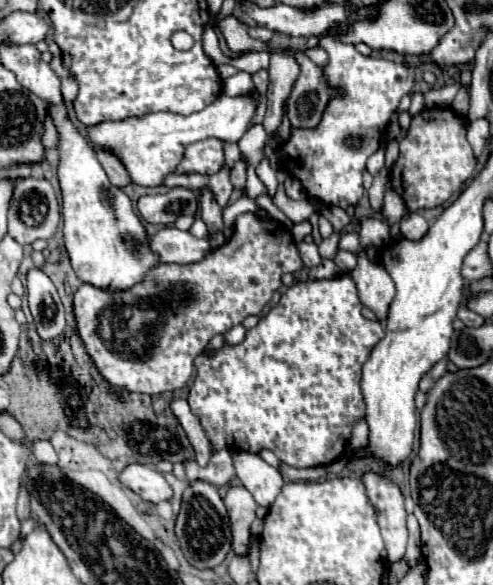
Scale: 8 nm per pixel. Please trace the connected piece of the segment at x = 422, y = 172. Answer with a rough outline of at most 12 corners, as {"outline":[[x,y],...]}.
{"outline":[[448,107],[412,117],[390,171],[410,211],[472,177],[466,123]]}

